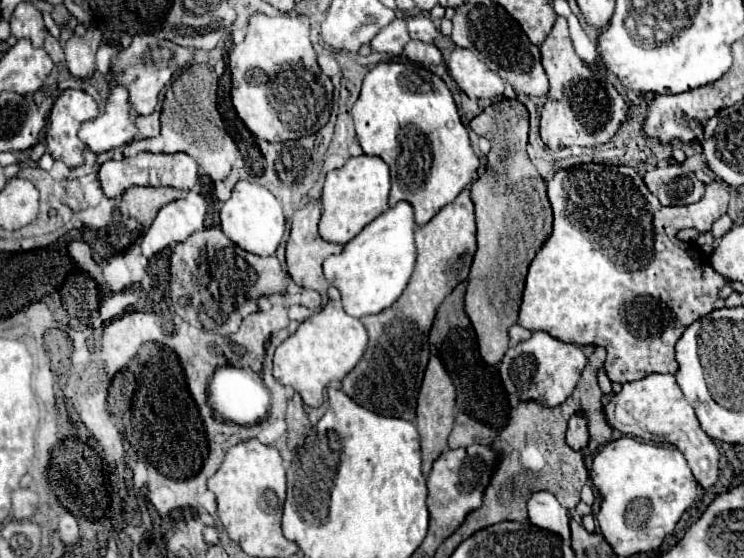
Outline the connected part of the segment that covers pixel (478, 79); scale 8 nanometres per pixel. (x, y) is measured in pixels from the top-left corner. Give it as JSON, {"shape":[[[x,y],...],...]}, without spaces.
{"shape":[[[455,48],[447,60],[449,74],[457,86],[473,100],[495,98],[505,90],[505,82],[491,72],[471,50]]]}

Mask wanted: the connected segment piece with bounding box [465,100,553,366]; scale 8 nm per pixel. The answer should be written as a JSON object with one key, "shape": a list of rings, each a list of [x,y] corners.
{"shape":[[[519,100],[495,102],[471,120],[471,128],[491,142],[491,152],[487,154],[487,172],[471,188],[477,216],[477,252],[469,272],[465,310],[477,332],[481,358],[493,366],[509,348],[507,330],[517,324],[527,268],[551,234],[553,212],[545,180],[525,150],[529,132],[525,104]]]}

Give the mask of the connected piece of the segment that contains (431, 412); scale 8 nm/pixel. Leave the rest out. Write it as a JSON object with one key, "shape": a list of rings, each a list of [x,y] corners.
{"shape":[[[431,356],[429,366],[425,370],[425,378],[419,390],[419,398],[417,398],[417,430],[421,436],[421,454],[423,454],[423,474],[429,476],[431,466],[435,462],[435,458],[439,458],[439,454],[443,450],[447,450],[447,438],[449,432],[453,428],[453,420],[455,420],[455,386],[451,382],[451,378],[447,376],[445,368],[441,366],[439,358]]]}

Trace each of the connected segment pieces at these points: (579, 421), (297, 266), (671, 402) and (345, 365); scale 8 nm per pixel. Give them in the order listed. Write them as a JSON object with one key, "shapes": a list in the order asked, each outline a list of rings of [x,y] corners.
{"shapes":[[[[575,412],[567,426],[567,444],[581,452],[589,446],[589,428],[587,428],[587,416],[583,412]]],[[[311,202],[311,204],[307,204],[305,208],[301,208],[301,210],[297,210],[293,214],[293,220],[291,220],[291,236],[287,240],[287,272],[289,272],[289,276],[293,278],[293,282],[297,286],[315,290],[315,292],[319,292],[325,298],[329,284],[323,278],[321,264],[323,264],[323,260],[327,256],[339,254],[343,250],[343,246],[331,244],[331,242],[325,242],[323,238],[319,238],[319,234],[317,234],[319,218],[321,218],[321,204],[319,202]]],[[[649,374],[639,382],[623,384],[623,390],[619,394],[613,394],[607,402],[605,416],[607,424],[617,428],[625,436],[641,438],[645,442],[667,442],[681,450],[689,468],[693,470],[693,476],[703,488],[709,488],[717,482],[719,450],[713,440],[701,430],[697,416],[691,404],[683,398],[683,392],[677,386],[673,374]]],[[[331,286],[327,306],[301,322],[297,332],[275,350],[273,376],[283,386],[291,386],[295,392],[299,392],[307,406],[317,408],[323,404],[323,392],[327,384],[343,380],[359,364],[365,354],[367,340],[369,336],[365,326],[359,318],[345,314],[339,290]]]]}

